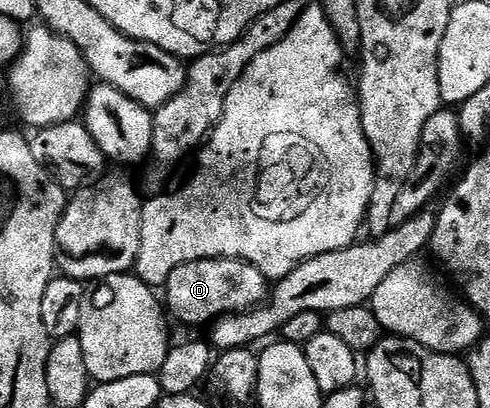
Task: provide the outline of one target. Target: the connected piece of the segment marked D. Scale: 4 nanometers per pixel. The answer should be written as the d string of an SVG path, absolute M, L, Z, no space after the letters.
M239 258L201 259L179 265L163 288L168 313L185 324L203 324L227 313L256 308L269 296L269 280L255 265Z

